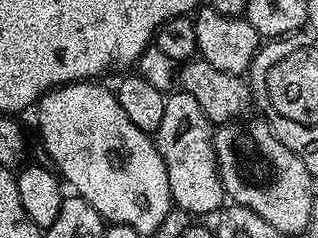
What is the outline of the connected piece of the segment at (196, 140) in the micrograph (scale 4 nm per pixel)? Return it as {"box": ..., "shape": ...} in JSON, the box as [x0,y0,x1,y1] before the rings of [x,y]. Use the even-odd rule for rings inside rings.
{"box":[156,91,226,215],"shape":[[[172,91],[164,98],[166,111],[162,123],[156,128],[156,150],[166,163],[166,179],[170,179],[170,195],[175,208],[193,215],[215,214],[225,204],[226,194],[216,162],[214,126],[198,107],[198,99],[183,91]]]}

